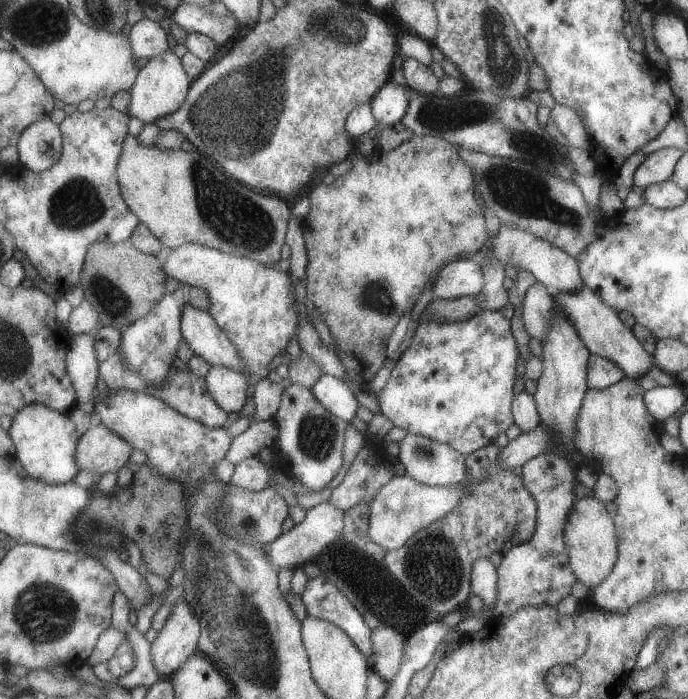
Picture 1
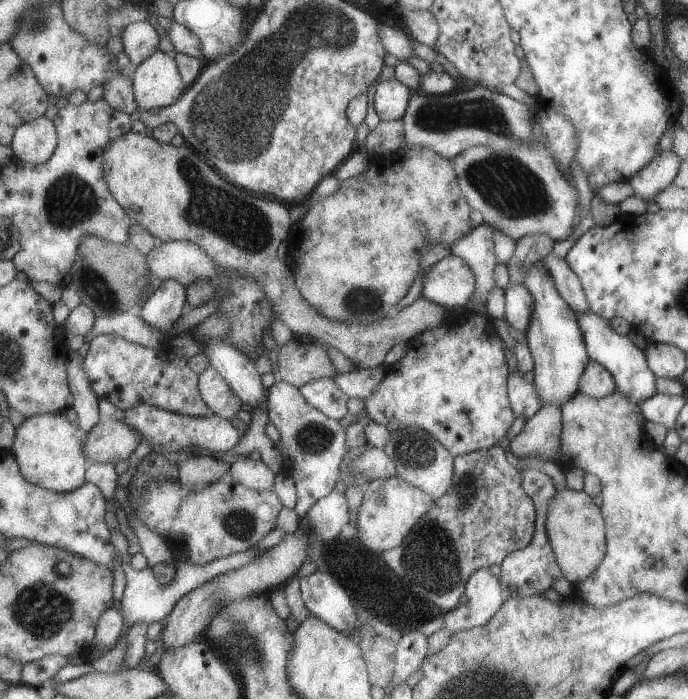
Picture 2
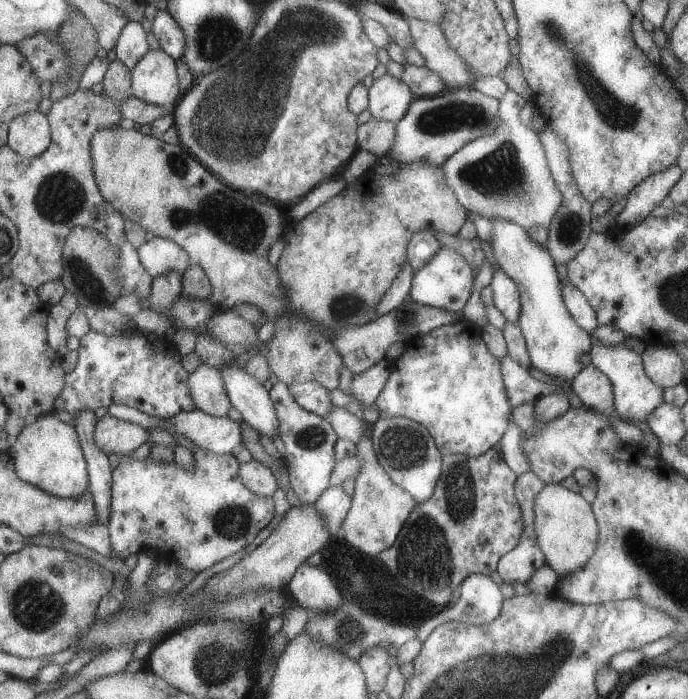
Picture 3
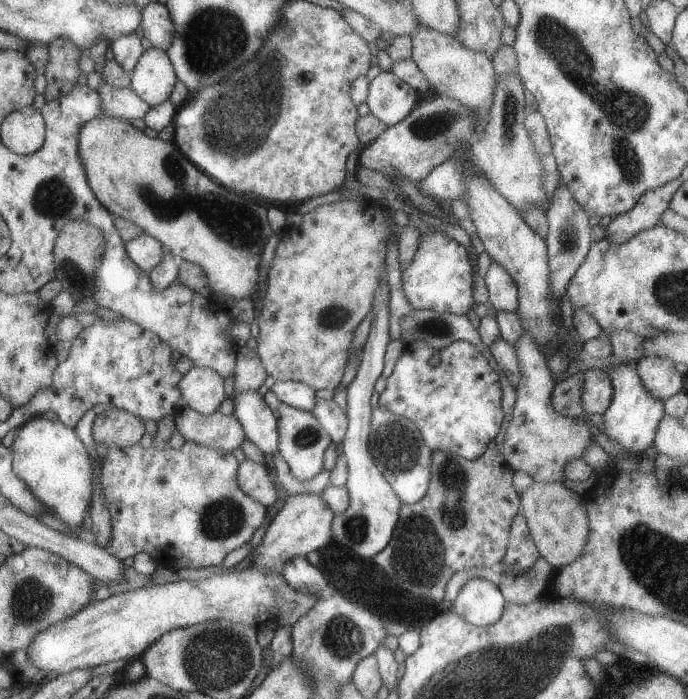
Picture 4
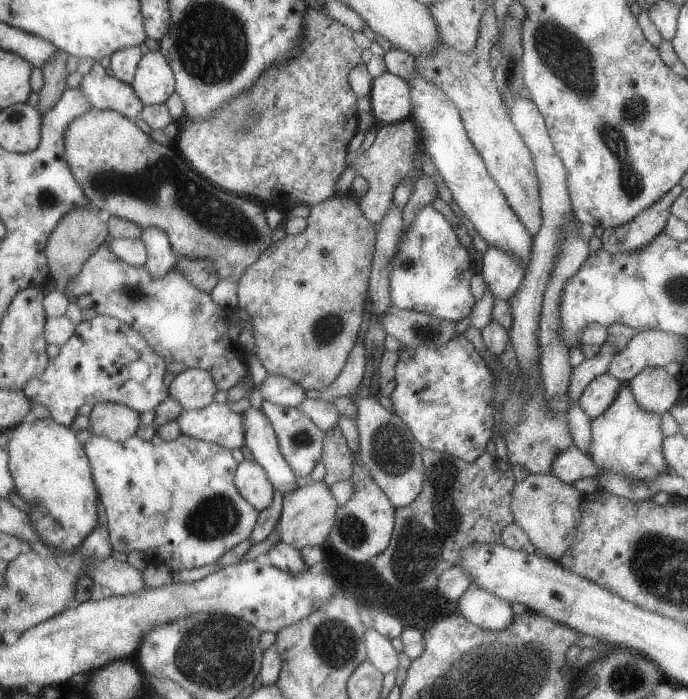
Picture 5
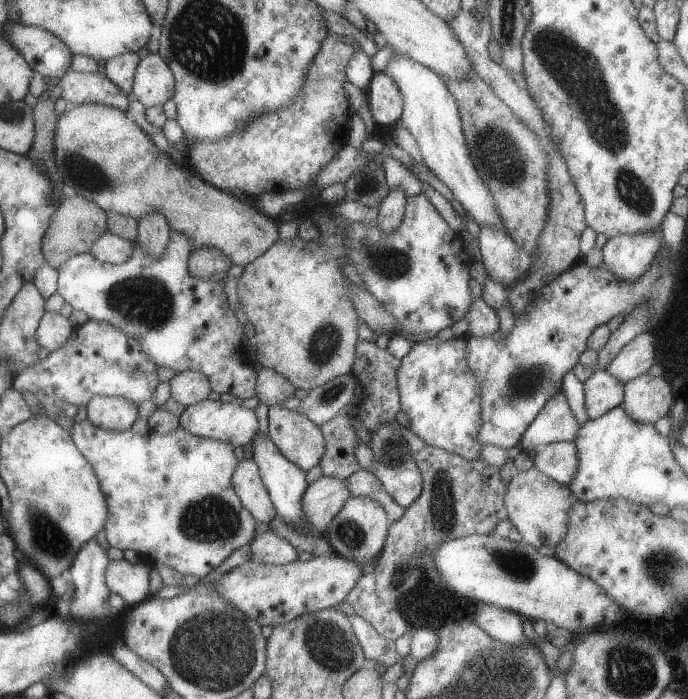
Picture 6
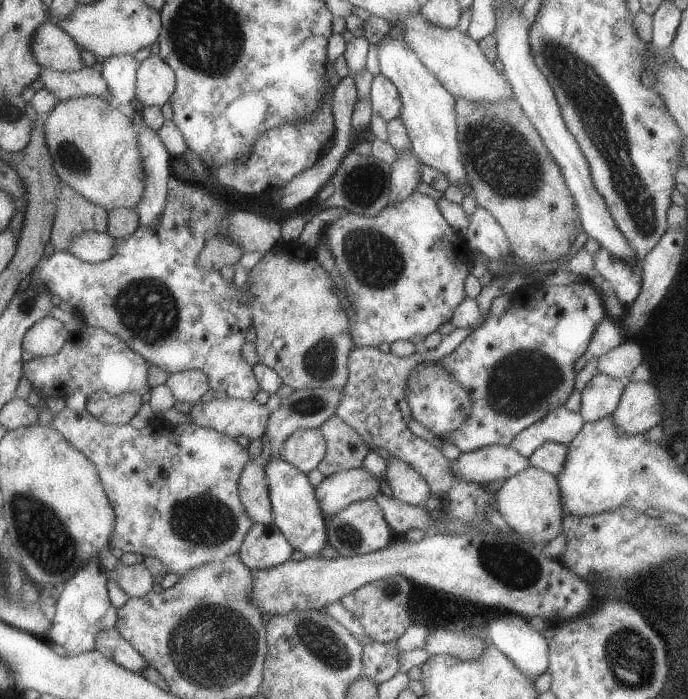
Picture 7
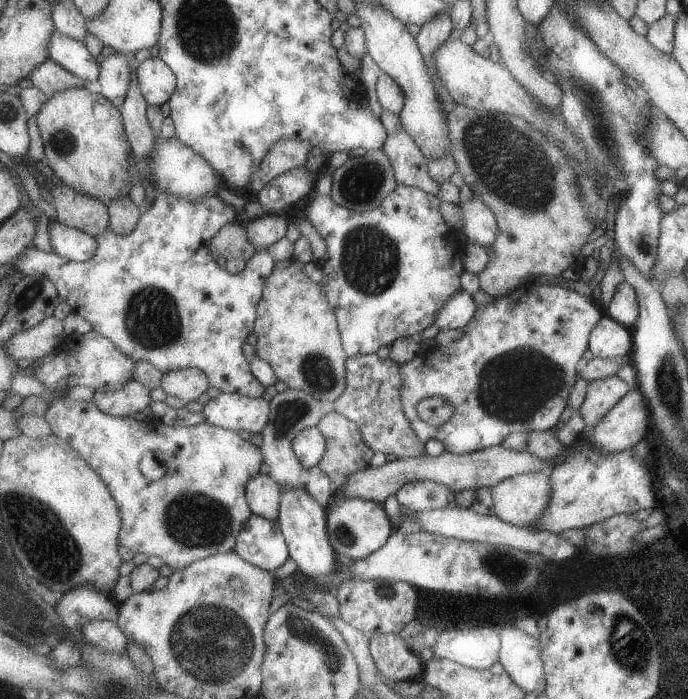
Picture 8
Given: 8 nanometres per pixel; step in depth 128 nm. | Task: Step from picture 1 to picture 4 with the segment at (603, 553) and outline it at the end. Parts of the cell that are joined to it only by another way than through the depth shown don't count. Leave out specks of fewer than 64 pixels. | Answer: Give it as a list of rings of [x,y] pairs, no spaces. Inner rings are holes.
[[[534,482],[523,490],[520,498],[534,542],[552,568],[571,564],[584,552],[589,537],[589,518],[581,495],[566,488],[564,483]]]

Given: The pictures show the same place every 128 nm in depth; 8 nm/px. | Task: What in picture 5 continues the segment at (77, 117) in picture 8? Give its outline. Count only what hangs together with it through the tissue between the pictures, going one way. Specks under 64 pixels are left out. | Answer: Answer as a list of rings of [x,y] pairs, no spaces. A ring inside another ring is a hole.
[[[92,107],[87,113],[75,118],[65,132],[65,159],[68,161],[69,169],[72,171],[73,177],[83,188],[85,197],[90,204],[95,205],[104,216],[114,215],[121,219],[132,221],[134,224],[141,226],[143,229],[154,227],[162,231],[168,236],[171,247],[176,254],[182,257],[203,260],[209,263],[220,279],[233,279],[236,284],[244,276],[247,268],[258,262],[260,255],[272,244],[271,236],[273,229],[267,223],[265,208],[251,202],[242,195],[229,193],[228,191],[216,188],[210,181],[201,177],[194,169],[191,168],[189,162],[175,149],[173,144],[163,144],[154,141],[148,133],[144,133],[135,124],[135,120],[131,120],[116,111],[103,111]]]

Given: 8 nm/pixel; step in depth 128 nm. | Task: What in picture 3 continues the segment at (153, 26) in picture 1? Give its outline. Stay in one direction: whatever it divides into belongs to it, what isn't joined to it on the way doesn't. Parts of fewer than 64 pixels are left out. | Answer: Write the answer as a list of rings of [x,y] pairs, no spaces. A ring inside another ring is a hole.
[[[128,21],[118,37],[115,46],[117,58],[129,69],[133,69],[150,50],[146,34],[147,32],[142,27],[142,23]]]

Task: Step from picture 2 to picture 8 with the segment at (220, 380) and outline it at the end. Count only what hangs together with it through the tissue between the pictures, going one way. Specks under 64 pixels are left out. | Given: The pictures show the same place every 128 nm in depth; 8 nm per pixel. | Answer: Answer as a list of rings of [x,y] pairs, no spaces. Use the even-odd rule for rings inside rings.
[[[188,367],[163,374],[161,387],[167,395],[177,396],[182,400],[198,401],[210,388],[210,381],[199,368]]]

